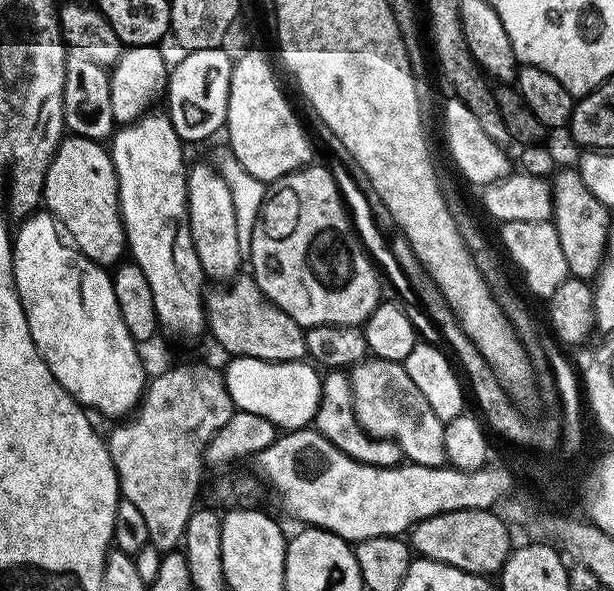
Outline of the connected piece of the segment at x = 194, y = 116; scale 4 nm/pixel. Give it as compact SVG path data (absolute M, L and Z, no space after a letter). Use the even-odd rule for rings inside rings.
M225 47L186 52L183 60L173 65L167 84L167 115L176 134L187 145L198 144L226 127L228 94L232 86L234 60Z

